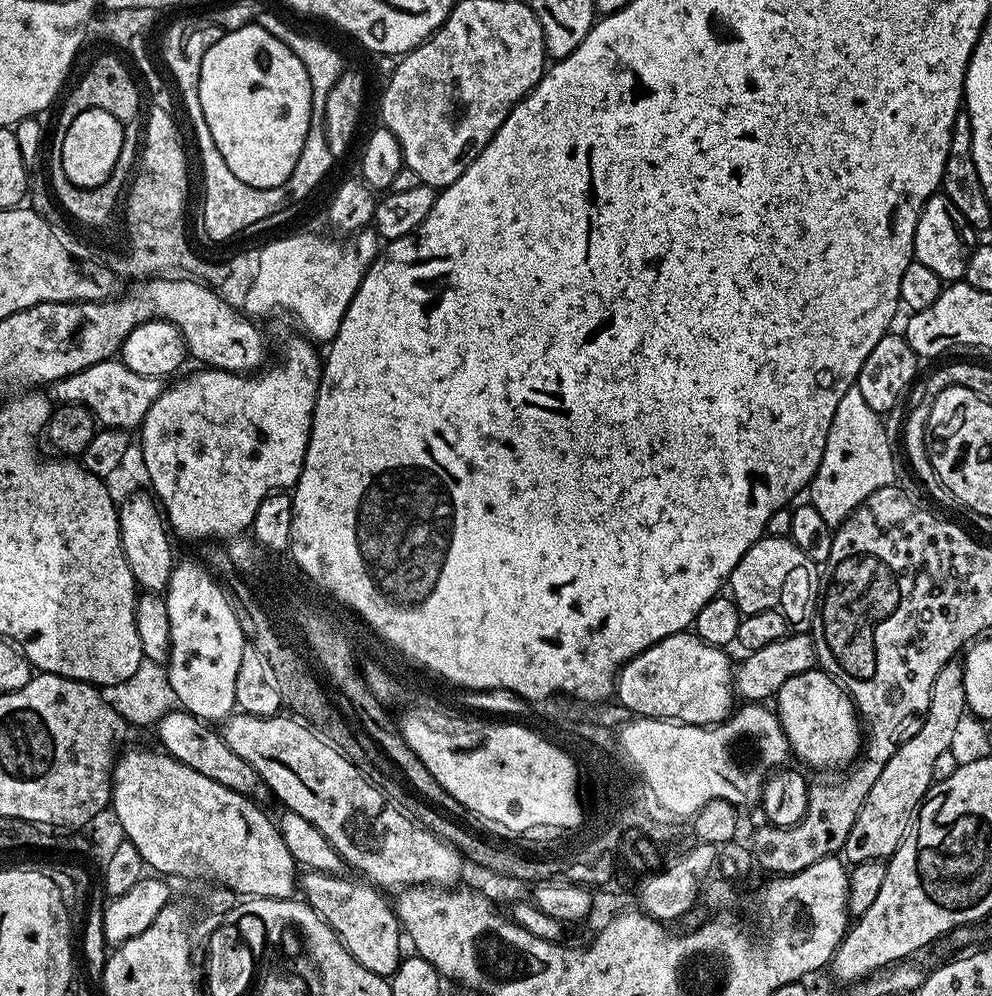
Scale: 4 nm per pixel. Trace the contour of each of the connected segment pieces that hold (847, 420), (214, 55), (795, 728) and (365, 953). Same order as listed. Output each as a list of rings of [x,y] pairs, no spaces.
[[[852,387],[842,394],[838,410],[834,410],[834,422],[830,422],[830,434],[826,434],[826,450],[822,450],[822,462],[814,474],[806,492],[810,503],[826,522],[839,526],[874,490],[896,484],[896,456],[892,453],[892,440],[884,429],[881,413],[870,410],[862,390]]]
[[[256,22],[225,31],[224,36],[206,51],[199,84],[208,123],[212,125],[213,136],[226,166],[230,166],[230,174],[234,174],[234,178],[242,178],[246,186],[282,186],[286,178],[294,174],[294,166],[302,154],[311,124],[311,82],[306,66],[298,60],[294,51]]]
[[[819,667],[811,668],[809,672],[794,674],[790,682],[782,686],[782,690],[774,697],[774,711],[780,717],[780,725],[788,739],[791,755],[805,760],[812,768],[828,768],[824,770],[843,770],[853,763],[862,752],[862,725],[856,710],[856,705],[848,693],[827,672]]]
[[[305,871],[299,877],[298,888],[303,899],[307,900],[310,906],[314,906],[314,910],[318,910],[318,914],[322,914],[322,918],[335,930],[340,941],[346,946],[346,950],[350,950],[350,954],[354,954],[354,958],[358,958],[358,962],[362,962],[362,966],[366,966],[366,970],[374,970],[374,974],[390,978],[398,970],[402,959],[402,951],[400,952],[402,929],[400,920],[396,916],[395,907],[390,900],[384,897],[387,895],[381,889],[367,882],[361,882],[359,879],[356,879],[357,881],[347,880],[346,877],[347,875],[344,874],[331,876],[325,872]]]

